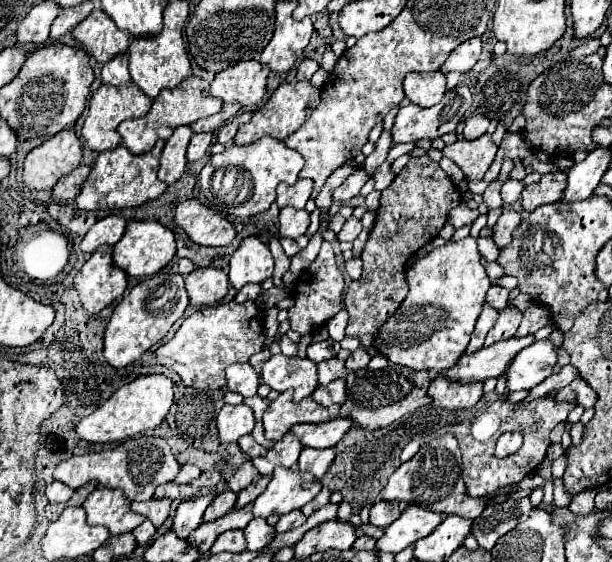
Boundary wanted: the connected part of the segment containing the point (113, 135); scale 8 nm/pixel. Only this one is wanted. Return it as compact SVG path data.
M127 84L127 86L101 86L89 100L89 112L83 124L83 138L87 148L95 150L95 152L105 152L105 150L113 150L121 144L121 136L117 134L117 126L127 120L127 118L139 118L145 116L151 108L151 98L141 94L141 90L137 90L135 84Z

